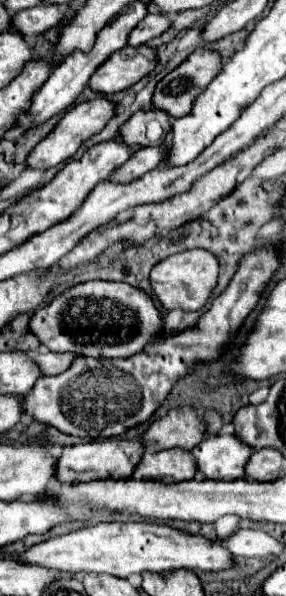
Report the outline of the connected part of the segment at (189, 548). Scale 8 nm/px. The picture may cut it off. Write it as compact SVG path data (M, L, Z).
M110 522L80 528L62 536L44 540L18 556L18 562L38 564L62 574L110 574L128 578L142 572L170 572L176 568L200 568L200 570L224 570L232 566L232 554L214 540L198 538L188 532L174 530L164 524L148 522Z

